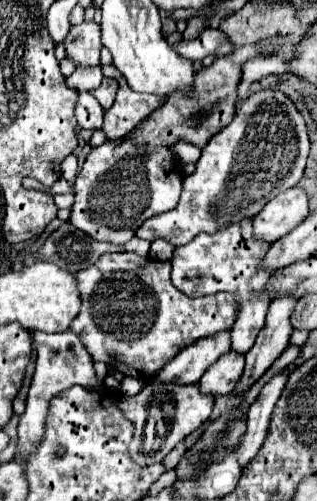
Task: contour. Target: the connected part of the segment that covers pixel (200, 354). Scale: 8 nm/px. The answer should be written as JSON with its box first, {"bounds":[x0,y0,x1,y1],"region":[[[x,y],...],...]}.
{"bounds":[155,331,231,383],"region":[[[221,331],[219,335],[211,335],[211,339],[199,339],[199,343],[193,343],[191,347],[185,347],[159,371],[155,381],[161,383],[197,383],[201,375],[207,371],[209,365],[213,365],[221,355],[229,353],[231,349],[231,333]]]}

